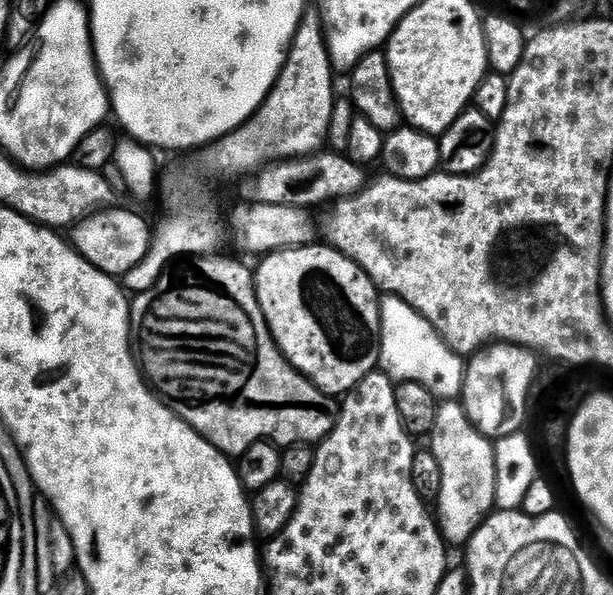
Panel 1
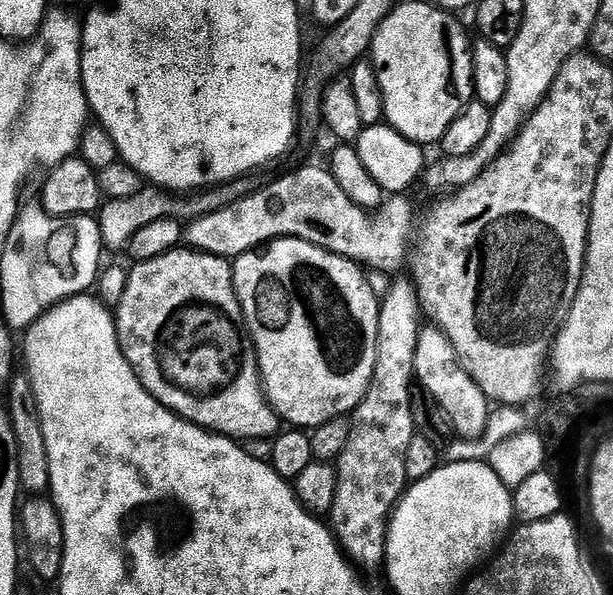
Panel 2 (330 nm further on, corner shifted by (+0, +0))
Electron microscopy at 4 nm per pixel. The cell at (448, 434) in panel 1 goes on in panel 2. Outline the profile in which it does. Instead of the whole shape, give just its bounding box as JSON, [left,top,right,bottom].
[415,326,490,440]

